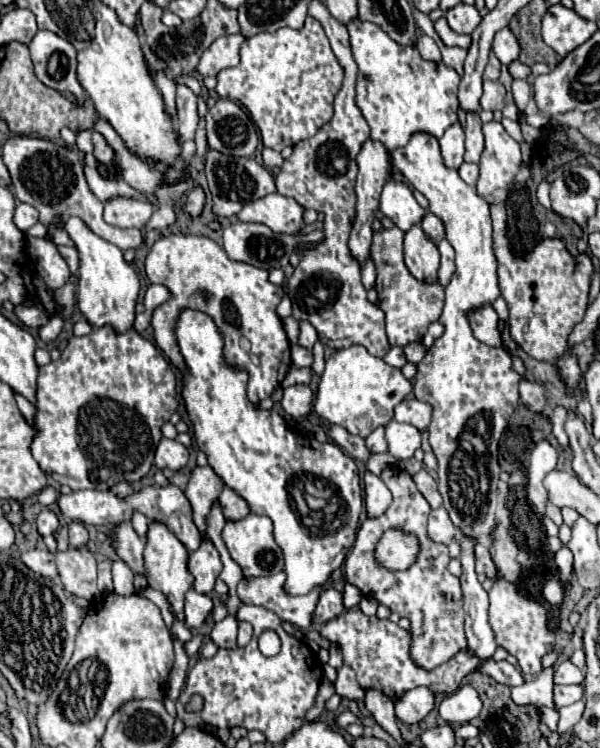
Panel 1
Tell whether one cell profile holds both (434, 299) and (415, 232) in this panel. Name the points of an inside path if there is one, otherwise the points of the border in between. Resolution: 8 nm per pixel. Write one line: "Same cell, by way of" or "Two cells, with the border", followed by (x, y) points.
Two cells, with the border (405, 232), (403, 256), (404, 263), (406, 264), (408, 271), (416, 279), (418, 279), (419, 282), (425, 282), (425, 284), (438, 282)

